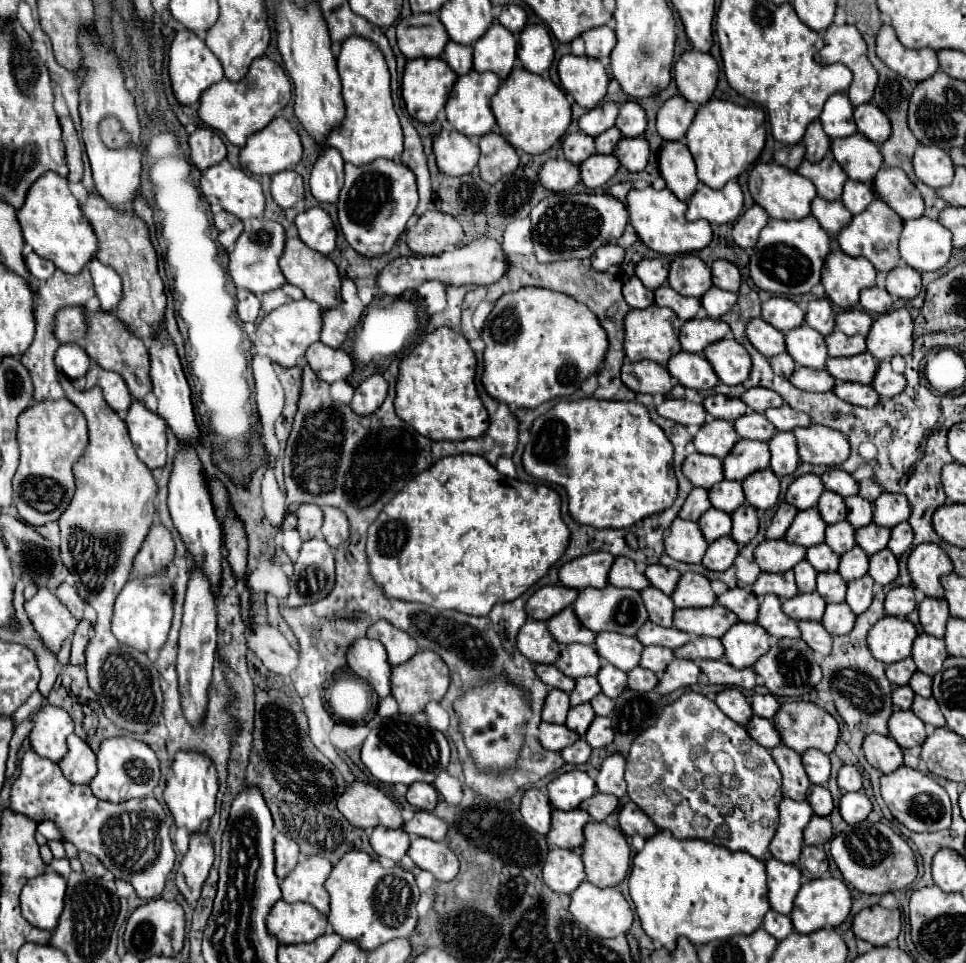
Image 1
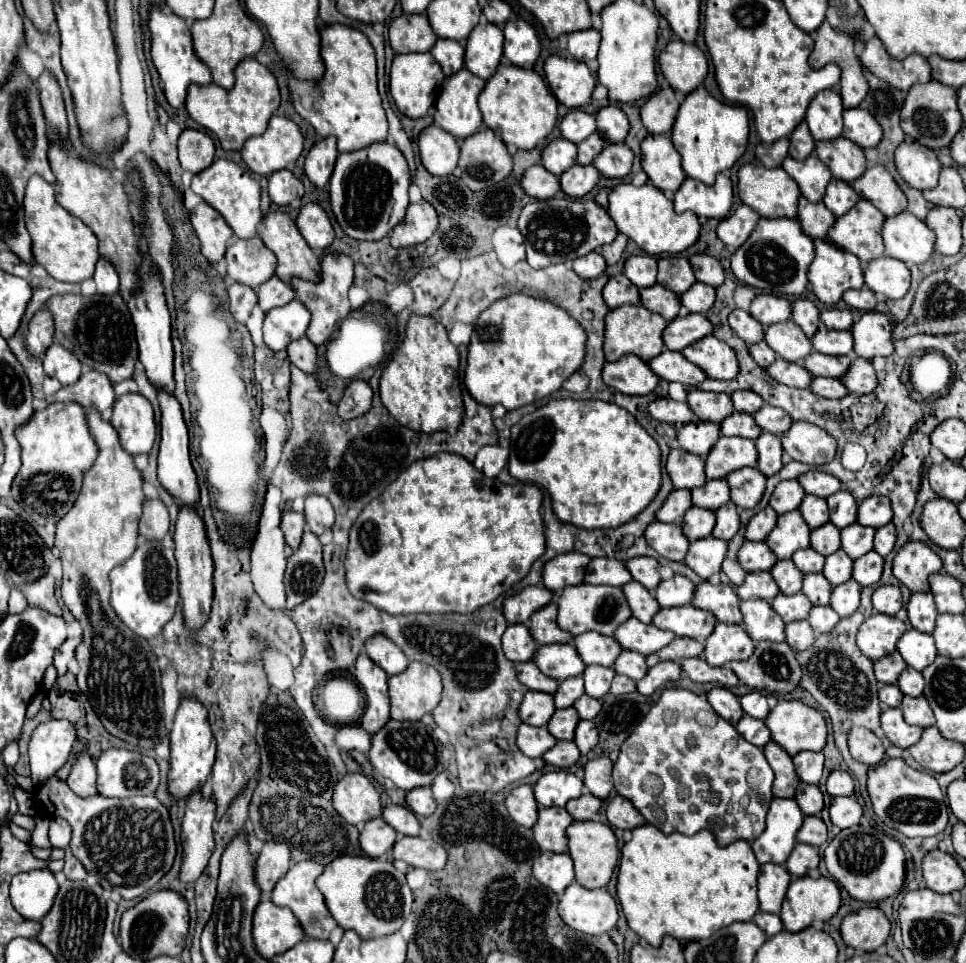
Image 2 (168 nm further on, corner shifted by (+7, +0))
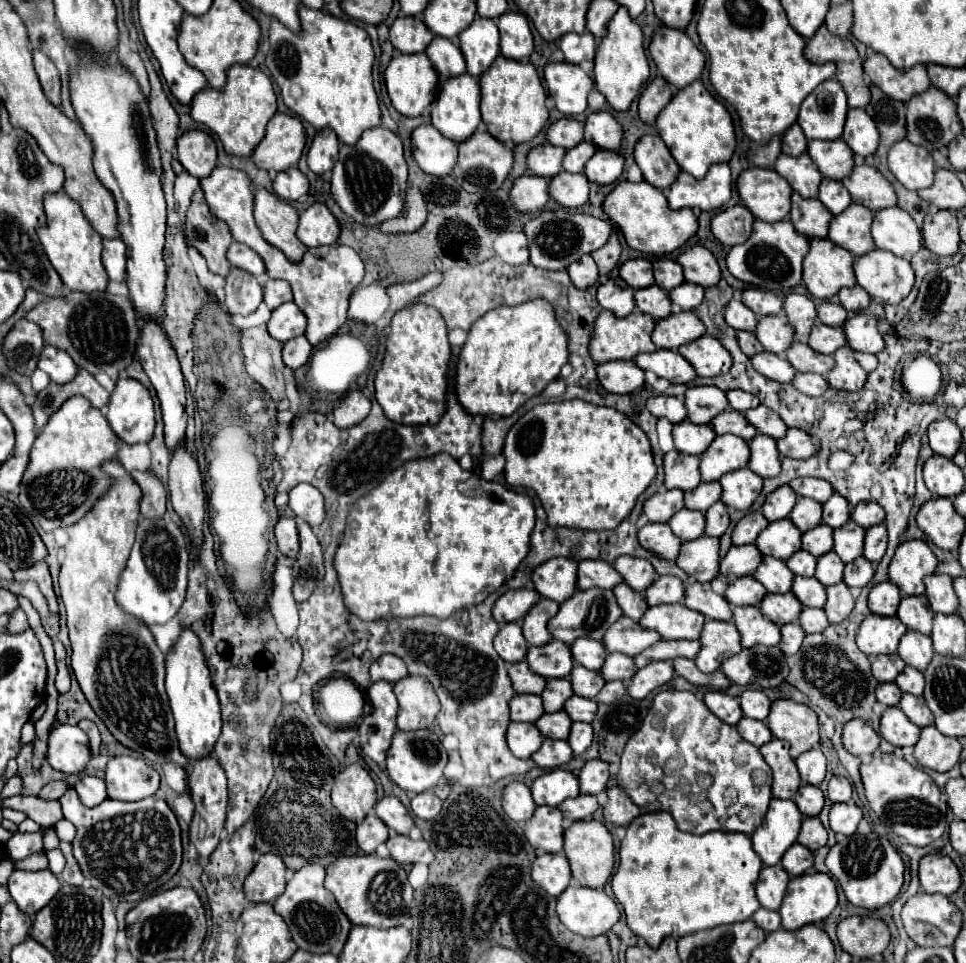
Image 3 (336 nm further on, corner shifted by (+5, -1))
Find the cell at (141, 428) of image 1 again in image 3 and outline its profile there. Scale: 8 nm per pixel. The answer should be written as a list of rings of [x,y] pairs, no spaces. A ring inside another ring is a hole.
[[[118,379],[106,419],[124,443],[148,443],[154,435],[154,403],[148,389],[136,379]]]

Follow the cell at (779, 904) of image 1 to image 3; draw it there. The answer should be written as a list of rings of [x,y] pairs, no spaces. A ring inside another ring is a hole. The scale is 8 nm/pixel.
[[[780,863],[772,865],[772,867],[762,867],[758,883],[756,883],[756,897],[758,897],[760,905],[770,911],[780,909],[788,881],[790,881],[790,877]]]

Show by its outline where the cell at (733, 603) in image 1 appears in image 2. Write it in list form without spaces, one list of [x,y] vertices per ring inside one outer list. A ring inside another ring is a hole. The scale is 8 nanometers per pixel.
[[[702,582],[694,590],[694,598],[690,602],[696,608],[708,610],[716,616],[718,622],[726,624],[742,624],[740,614],[740,598],[736,596],[734,588],[730,584],[710,584]]]

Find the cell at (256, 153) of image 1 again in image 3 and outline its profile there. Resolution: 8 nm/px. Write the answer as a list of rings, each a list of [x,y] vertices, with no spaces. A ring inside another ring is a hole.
[[[276,113],[266,127],[264,139],[254,147],[252,159],[260,169],[284,171],[298,163],[306,145],[302,121],[298,117]]]

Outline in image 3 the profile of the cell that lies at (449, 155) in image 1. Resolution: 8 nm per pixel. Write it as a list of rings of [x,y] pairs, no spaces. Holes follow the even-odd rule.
[[[420,125],[412,133],[412,157],[428,175],[442,177],[454,169],[458,145],[432,125]]]

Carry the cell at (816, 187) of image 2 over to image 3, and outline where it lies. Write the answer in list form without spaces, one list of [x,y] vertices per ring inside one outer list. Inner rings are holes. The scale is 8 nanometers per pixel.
[[[802,153],[800,157],[780,155],[774,169],[790,183],[790,187],[800,193],[802,197],[810,199],[818,195],[818,183],[822,181],[822,175],[818,167],[814,167],[814,161],[808,153]]]

